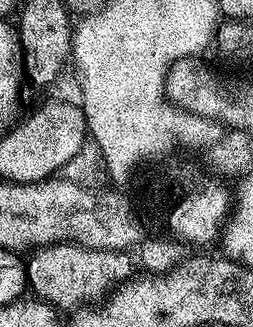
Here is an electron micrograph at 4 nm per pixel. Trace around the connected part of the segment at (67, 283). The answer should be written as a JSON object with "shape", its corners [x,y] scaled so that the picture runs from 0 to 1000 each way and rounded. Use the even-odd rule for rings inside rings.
{"shape":[[[213,746],[182,758],[130,768],[111,810],[111,865],[123,890],[154,914],[217,936],[225,945],[265,948],[296,945],[304,936],[328,933],[360,905],[395,911],[415,902],[447,875],[470,872],[478,862],[510,853],[526,841],[522,807],[530,820],[530,795],[522,795],[502,768],[482,771],[383,771],[360,758],[324,758],[292,746]]]}

